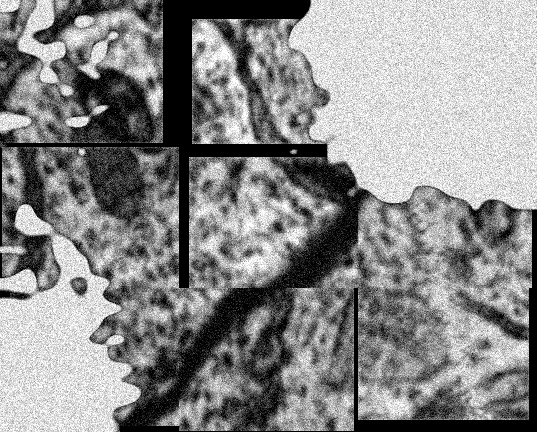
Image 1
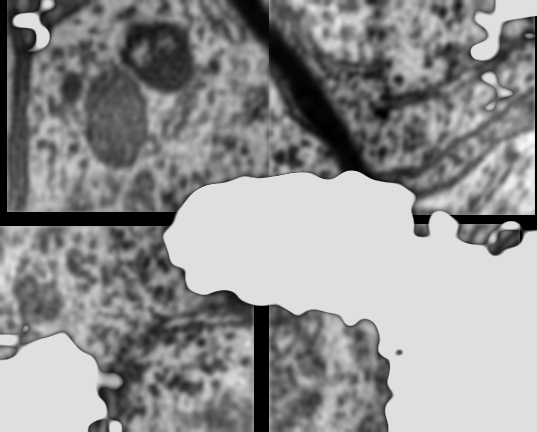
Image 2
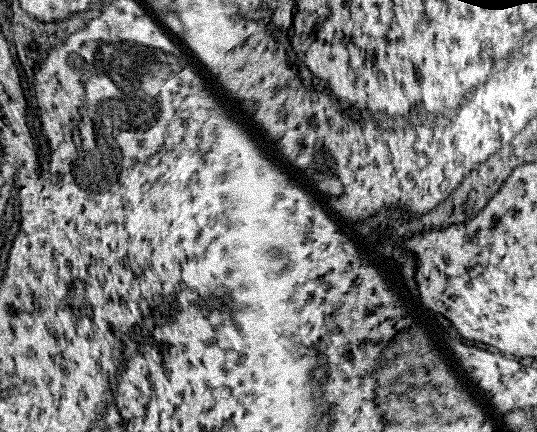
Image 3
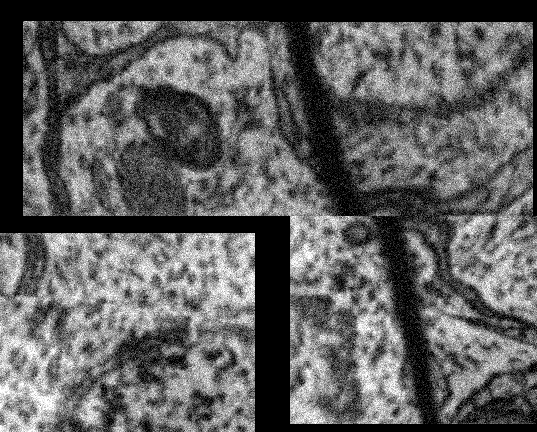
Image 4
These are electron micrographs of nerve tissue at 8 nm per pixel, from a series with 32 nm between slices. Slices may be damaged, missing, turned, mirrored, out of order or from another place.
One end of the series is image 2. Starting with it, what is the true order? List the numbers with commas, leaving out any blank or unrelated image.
2, 1, 4, 3

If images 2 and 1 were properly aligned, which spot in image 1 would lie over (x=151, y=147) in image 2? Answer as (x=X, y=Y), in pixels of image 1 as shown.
(x=148, y=202)

